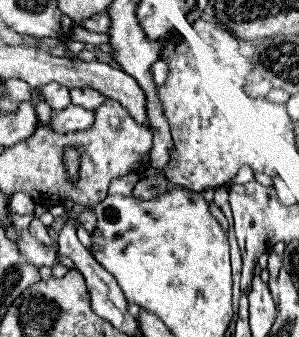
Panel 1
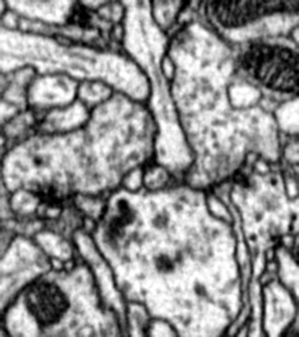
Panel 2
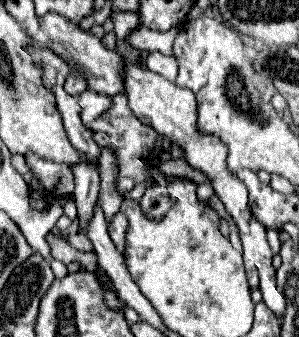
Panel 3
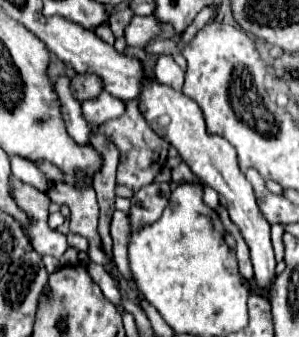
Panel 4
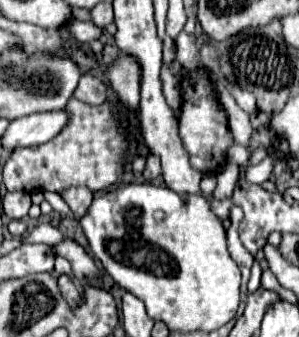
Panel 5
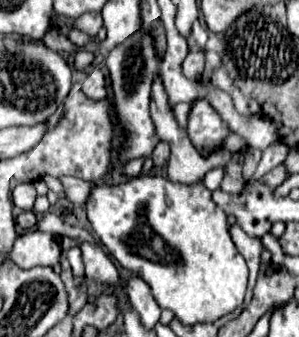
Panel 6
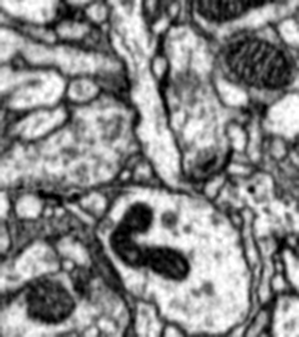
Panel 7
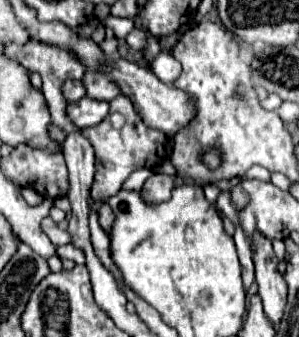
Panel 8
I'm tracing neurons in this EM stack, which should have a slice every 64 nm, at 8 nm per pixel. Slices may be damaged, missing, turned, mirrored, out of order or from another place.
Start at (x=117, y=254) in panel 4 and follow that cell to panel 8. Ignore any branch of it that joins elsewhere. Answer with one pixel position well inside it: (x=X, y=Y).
(x=105, y=215)

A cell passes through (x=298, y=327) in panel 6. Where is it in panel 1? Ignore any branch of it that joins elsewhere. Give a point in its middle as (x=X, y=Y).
(x=262, y=308)

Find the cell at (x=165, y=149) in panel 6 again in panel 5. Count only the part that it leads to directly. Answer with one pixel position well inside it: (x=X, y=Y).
(x=152, y=172)

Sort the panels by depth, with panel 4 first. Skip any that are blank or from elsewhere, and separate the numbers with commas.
4, 3, 8, 1, 2, 7, 5, 6

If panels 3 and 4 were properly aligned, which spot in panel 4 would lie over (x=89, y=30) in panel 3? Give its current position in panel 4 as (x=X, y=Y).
(x=95, y=35)

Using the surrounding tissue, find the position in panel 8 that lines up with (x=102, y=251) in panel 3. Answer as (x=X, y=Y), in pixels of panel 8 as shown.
(x=96, y=246)

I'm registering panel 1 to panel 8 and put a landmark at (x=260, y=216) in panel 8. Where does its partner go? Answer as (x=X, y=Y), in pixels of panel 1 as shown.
(x=252, y=222)

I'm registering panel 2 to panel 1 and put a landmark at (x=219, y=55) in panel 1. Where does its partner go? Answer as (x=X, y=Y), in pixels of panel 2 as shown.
(x=214, y=59)

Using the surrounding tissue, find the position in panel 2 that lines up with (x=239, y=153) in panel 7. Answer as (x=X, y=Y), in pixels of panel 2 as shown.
(x=249, y=155)

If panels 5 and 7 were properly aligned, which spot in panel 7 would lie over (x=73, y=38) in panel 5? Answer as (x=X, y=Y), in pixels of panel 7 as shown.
(x=63, y=36)

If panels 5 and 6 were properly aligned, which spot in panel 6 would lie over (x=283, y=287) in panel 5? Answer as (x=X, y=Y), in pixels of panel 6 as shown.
(x=291, y=279)

